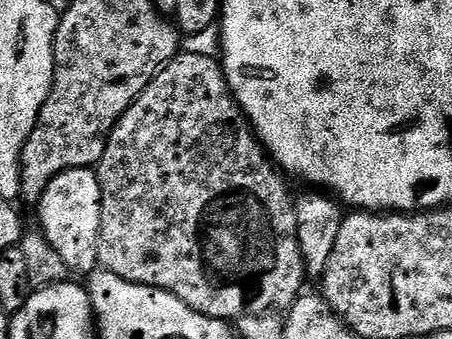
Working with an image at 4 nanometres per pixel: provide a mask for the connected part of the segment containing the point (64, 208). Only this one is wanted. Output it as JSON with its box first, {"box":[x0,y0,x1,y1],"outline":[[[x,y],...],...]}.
{"box":[37,167,101,277],"outline":[[[73,167],[53,177],[45,189],[41,201],[37,204],[39,223],[44,237],[65,257],[68,272],[75,271],[80,277],[86,277],[99,267],[99,234],[101,233],[101,185],[94,170],[85,167]]]}

